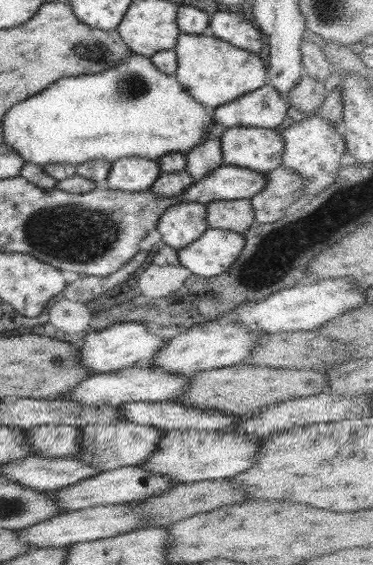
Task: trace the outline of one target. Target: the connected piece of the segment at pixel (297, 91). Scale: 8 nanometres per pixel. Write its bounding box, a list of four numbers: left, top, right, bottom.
[289,74,326,114]

